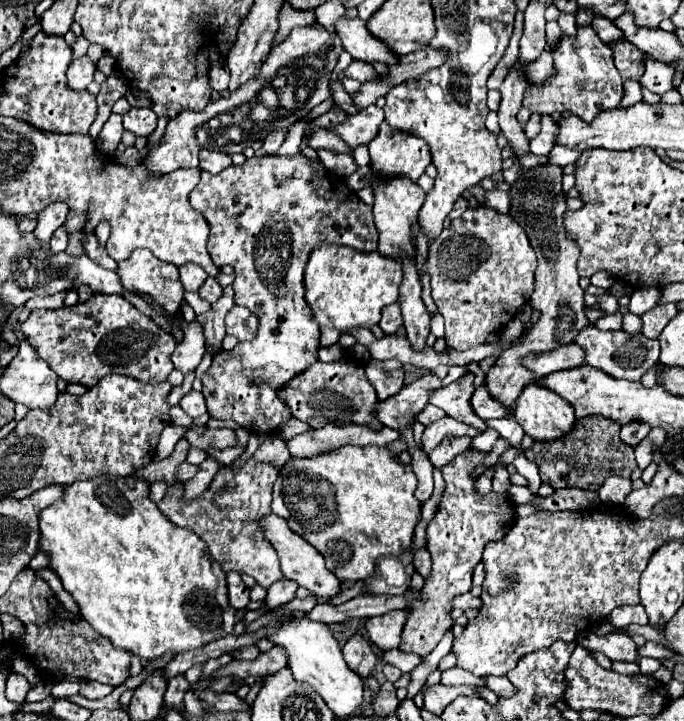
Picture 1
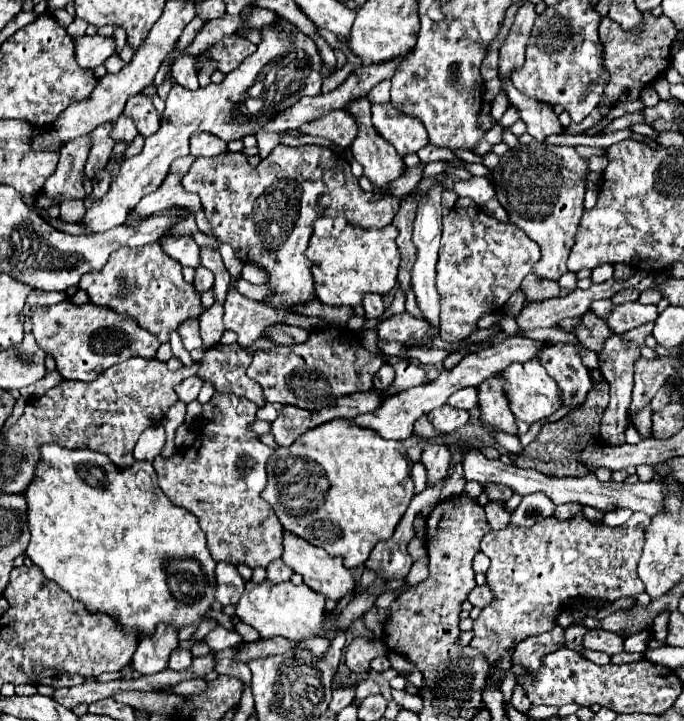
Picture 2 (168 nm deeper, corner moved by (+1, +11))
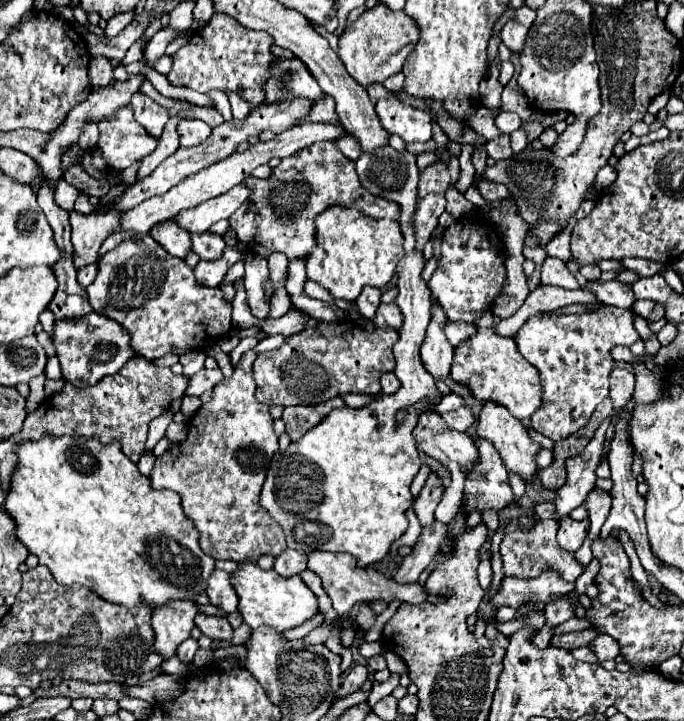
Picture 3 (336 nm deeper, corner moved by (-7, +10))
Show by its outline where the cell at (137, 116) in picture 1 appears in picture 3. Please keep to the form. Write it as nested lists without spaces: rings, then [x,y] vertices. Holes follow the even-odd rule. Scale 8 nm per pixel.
[[[136,92],[132,96],[132,108],[134,108],[136,122],[140,122],[148,134],[152,134],[154,138],[160,138],[162,128],[166,126],[170,118],[168,110],[164,110],[164,106],[160,106],[158,102],[154,102],[142,92]]]

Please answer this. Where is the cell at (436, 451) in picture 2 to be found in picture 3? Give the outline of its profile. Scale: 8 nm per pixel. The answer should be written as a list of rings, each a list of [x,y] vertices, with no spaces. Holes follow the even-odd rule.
[[[430,474],[426,486],[422,488],[420,496],[414,500],[414,506],[412,506],[416,518],[422,526],[434,524],[434,510],[440,502],[442,494],[444,494],[444,490],[440,488],[440,478],[436,474]]]

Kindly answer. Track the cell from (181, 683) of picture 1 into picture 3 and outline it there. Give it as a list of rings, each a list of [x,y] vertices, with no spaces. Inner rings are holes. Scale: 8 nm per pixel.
[[[188,638],[188,640],[184,640],[184,642],[178,646],[178,652],[176,652],[176,654],[178,654],[178,658],[180,658],[184,664],[190,664],[196,650],[198,650],[198,642],[196,642],[194,638]]]

